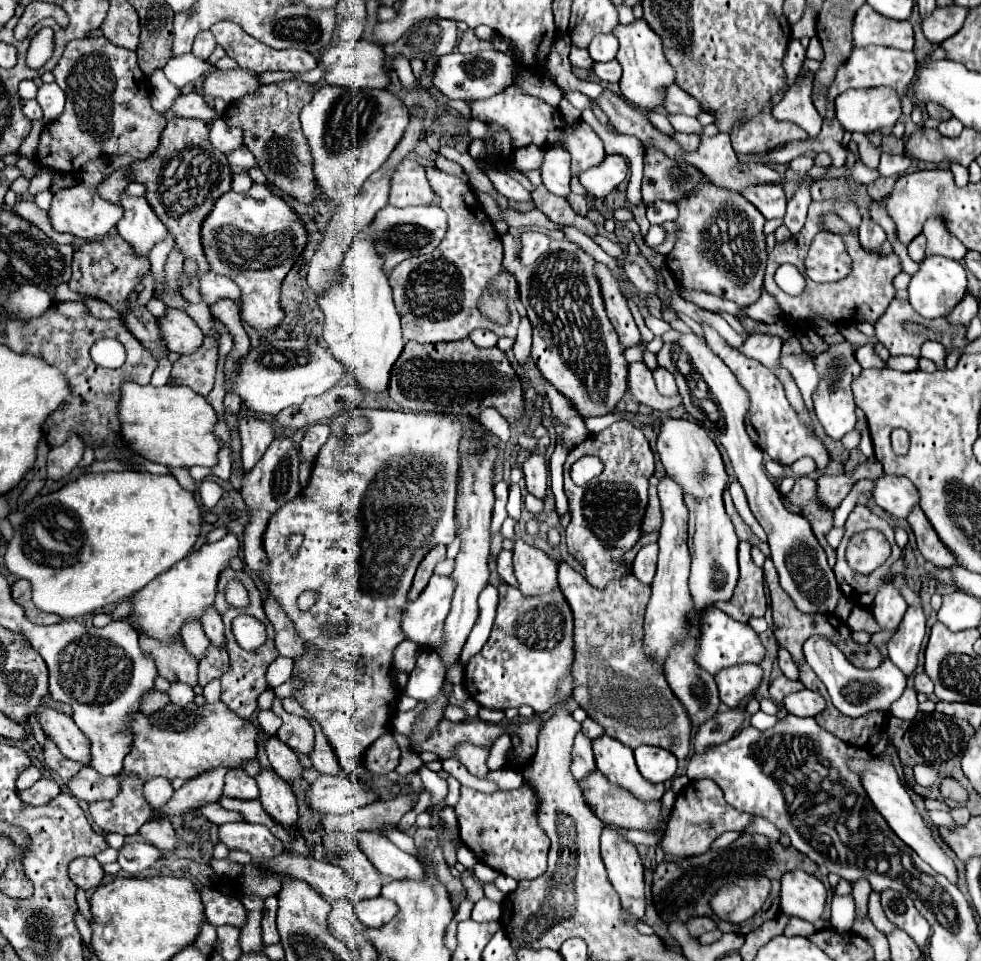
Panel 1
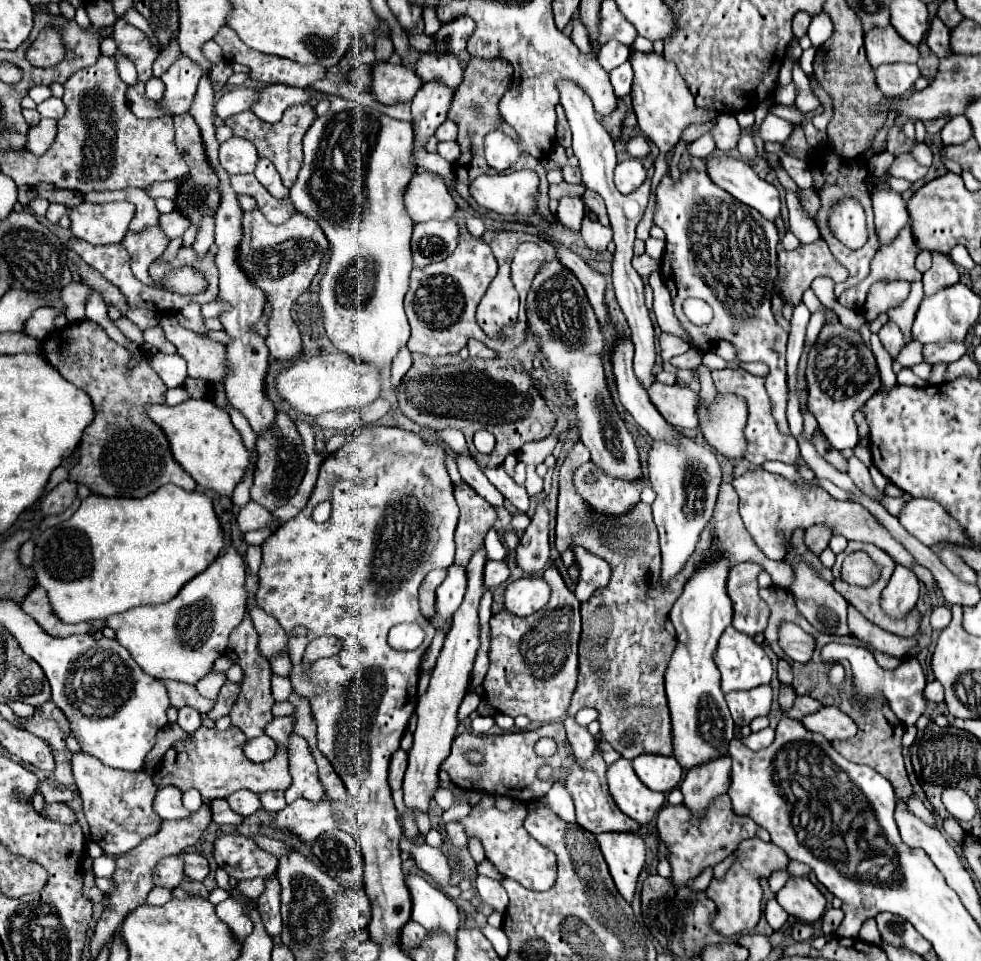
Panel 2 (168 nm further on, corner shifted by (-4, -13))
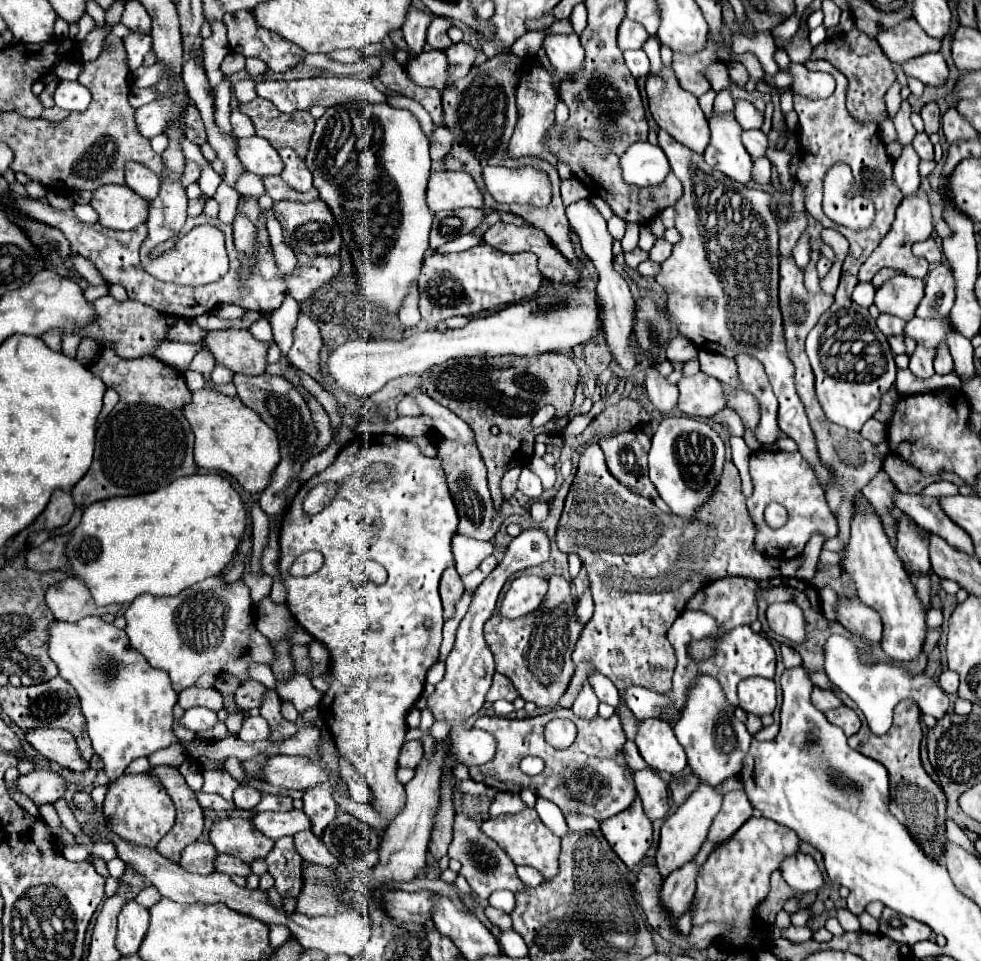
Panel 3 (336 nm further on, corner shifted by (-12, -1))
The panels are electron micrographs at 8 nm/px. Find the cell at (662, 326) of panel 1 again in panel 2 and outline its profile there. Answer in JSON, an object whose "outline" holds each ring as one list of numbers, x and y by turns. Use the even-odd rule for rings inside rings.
{"outline":[[662,333,658,341,660,341,660,357,662,357,662,361,670,361,672,357,682,355,682,353,686,353,690,349,690,345,686,341,682,341,680,337,668,335,668,333]]}

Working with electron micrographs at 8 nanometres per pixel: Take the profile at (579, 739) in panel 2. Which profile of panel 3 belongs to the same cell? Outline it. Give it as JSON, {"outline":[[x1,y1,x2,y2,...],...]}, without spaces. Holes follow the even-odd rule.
{"outline":[[584,683,578,699,576,699,574,705,572,705,572,711,574,711,574,715,578,715,578,717,592,719,592,717,598,715,598,703,600,703,600,701,598,701,598,697,594,695,592,687,590,687,588,683]]}

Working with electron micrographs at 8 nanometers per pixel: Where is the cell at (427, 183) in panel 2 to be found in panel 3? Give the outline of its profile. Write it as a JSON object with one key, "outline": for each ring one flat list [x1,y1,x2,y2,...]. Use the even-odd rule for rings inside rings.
{"outline":[[434,171,428,179,426,203,432,213,460,207,484,207,474,179,462,171]]}

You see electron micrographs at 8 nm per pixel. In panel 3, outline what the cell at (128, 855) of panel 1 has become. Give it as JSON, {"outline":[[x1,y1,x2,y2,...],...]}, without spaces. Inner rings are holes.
{"outline":[[194,841,182,851,180,865,190,873,208,875,214,871,214,855,216,855,216,849,212,843]]}

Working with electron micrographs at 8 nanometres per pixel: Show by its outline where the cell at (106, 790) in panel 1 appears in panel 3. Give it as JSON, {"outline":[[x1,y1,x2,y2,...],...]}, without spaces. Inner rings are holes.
{"outline":[[34,769,28,775,18,777,18,789,36,805,54,803,66,795,66,779,50,769]]}

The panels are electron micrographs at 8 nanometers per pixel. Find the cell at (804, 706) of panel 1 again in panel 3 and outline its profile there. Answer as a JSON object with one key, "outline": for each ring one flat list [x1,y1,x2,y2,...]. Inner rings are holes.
{"outline":[[842,705,842,707,838,707,838,709,830,709,830,711,826,711,824,715,826,715,826,719,828,719,832,725,842,727,848,737,854,735,854,733,858,733,858,729,860,729,860,719,858,719,856,711,850,709,850,707,846,707,846,705]]}

